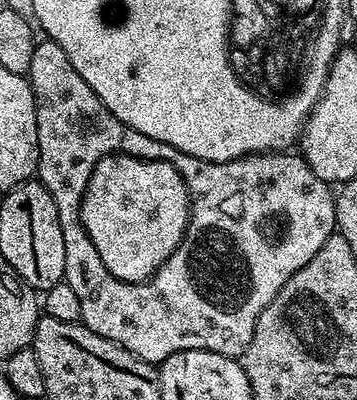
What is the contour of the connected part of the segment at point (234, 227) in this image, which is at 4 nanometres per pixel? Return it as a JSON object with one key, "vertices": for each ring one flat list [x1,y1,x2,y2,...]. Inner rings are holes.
{"vertices":[[46,38,41,42,35,43,28,79,30,89,34,91,34,105,36,106,36,130,38,131,38,170,36,176,40,183,48,190,48,194,52,194,52,202,56,202,56,218,60,218,60,234,64,234,64,282,68,286,72,286,72,290,76,290,76,294,80,298,81,323,85,324,88,330,100,334,100,338,108,338,114,344,118,344,124,350,128,350,136,358,140,358,144,362,155,366,161,366,172,354,187,352,188,350,204,350,205,352,215,352,216,354,224,354,225,356,233,356,235,358,241,357,242,353,246,351,248,344,252,342,252,336,256,330,256,322,260,318,260,314,270,305,272,298,276,298,276,294,280,294,280,290,286,285,288,278,292,278,292,274,296,274,296,270,300,270,308,262,312,262,316,250,320,250,320,246,324,246,327,238,335,235,334,201,336,196,332,191,331,185,327,184,325,180,316,178,312,174,312,170,303,161,301,155,298,154,294,154,294,156,251,154,242,157,240,160,229,160,228,162,217,164,216,162,201,160,195,156,186,156,183,152,176,151,172,146,168,146,164,142,156,142,152,138,148,138,148,134,140,134,136,130,132,130,124,122,120,122,120,118,112,115,104,106,104,102,100,102,100,98,88,86,88,82,84,82,84,78,80,78,80,74,72,66,68,54,64,54,64,50,55,40],[115,154,131,156,137,160,165,161,178,170,192,197,190,223,186,226,186,234,180,243,178,243,177,250,159,266,158,271,149,280,143,280,141,284,129,284,111,274,104,266,104,262,100,262,100,254,96,254,96,246,92,246,92,238,88,238,88,234,82,225,82,199,86,193,86,187,90,181,92,170,106,156],[272,206,288,208,288,210,298,210,296,216,294,216,294,224,292,224,294,228,292,228,292,238,290,238,288,250,284,248,284,252,280,256,282,264,278,264,278,248,282,248,282,246,264,228,254,228,260,222,258,220,260,216,256,212,258,210,268,210,270,212]]}

